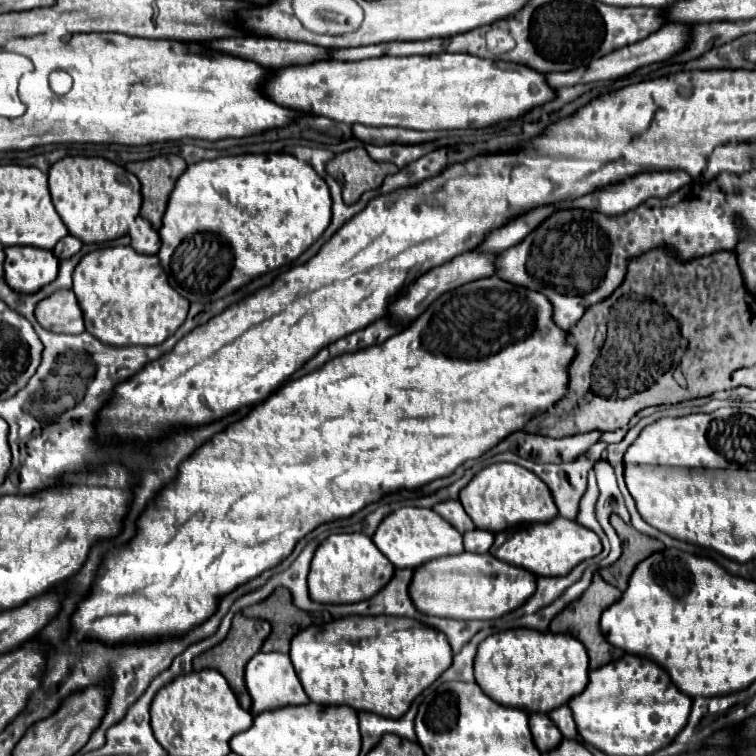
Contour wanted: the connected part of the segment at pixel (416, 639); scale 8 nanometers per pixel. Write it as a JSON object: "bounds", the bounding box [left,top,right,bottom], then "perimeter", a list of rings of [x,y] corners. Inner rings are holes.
{"bounds":[290,615,452,719],"perimeter":[[[348,615],[330,623],[310,625],[296,633],[290,659],[310,701],[324,705],[340,703],[356,711],[372,711],[382,717],[398,719],[408,711],[410,703],[452,665],[452,649],[442,631],[416,619],[392,615]]]}

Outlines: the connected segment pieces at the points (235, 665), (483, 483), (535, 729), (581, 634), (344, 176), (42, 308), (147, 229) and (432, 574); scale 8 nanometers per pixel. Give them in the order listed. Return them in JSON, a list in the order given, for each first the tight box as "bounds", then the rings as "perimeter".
[{"bounds":[194,613,272,711],"perimeter":[[[236,613],[234,619],[232,619],[232,629],[230,629],[228,637],[226,637],[222,643],[218,643],[216,647],[212,647],[210,651],[198,655],[198,657],[194,659],[194,671],[200,671],[200,669],[216,669],[216,671],[220,671],[220,673],[226,677],[226,681],[228,681],[228,685],[232,687],[232,691],[236,693],[240,705],[242,705],[246,711],[252,711],[252,699],[250,699],[248,689],[246,689],[246,683],[244,683],[244,669],[246,669],[246,663],[260,651],[262,643],[264,643],[266,637],[270,635],[270,631],[272,631],[272,627],[270,627],[268,621],[248,619],[248,617],[244,617],[242,613]]]},{"bounds":[460,463,558,533],"perimeter":[[[494,463],[482,469],[472,483],[460,491],[460,503],[478,529],[492,533],[500,533],[520,523],[546,523],[558,515],[548,487],[544,487],[544,483],[540,483],[532,471],[516,463]]]},{"bounds":[530,713,562,753],"perimeter":[[[540,713],[530,715],[530,731],[532,731],[534,743],[540,753],[550,751],[552,747],[556,747],[562,741],[558,727],[552,723],[552,719],[548,715],[540,715]]]},{"bounds":[550,573,622,669],"perimeter":[[[598,573],[594,575],[594,581],[592,585],[588,587],[588,591],[576,601],[576,603],[570,603],[552,623],[550,623],[550,629],[552,633],[578,633],[578,639],[584,643],[584,647],[588,649],[588,655],[590,655],[590,669],[598,669],[600,665],[608,663],[608,661],[614,661],[614,647],[604,639],[602,631],[600,631],[600,615],[602,611],[610,605],[610,603],[616,603],[618,599],[622,597],[620,589],[616,589],[614,585],[606,583]]]},{"bounds":[326,147,398,205],"perimeter":[[[356,147],[336,155],[326,165],[326,171],[340,181],[344,203],[352,205],[364,191],[380,187],[386,175],[394,175],[398,167],[392,163],[378,163],[366,153],[364,147]]]},{"bounds":[34,291,84,335],"perimeter":[[[56,291],[54,295],[42,299],[34,311],[38,323],[56,333],[80,335],[84,331],[82,311],[74,297],[74,291]]]},{"bounds":[130,217,160,255],"perimeter":[[[138,217],[136,223],[130,227],[130,239],[132,239],[130,247],[134,251],[140,251],[142,255],[156,255],[158,249],[160,249],[160,237],[158,237],[158,233],[142,217]]]},{"bounds":[410,551,536,621],"perimeter":[[[468,551],[424,563],[414,571],[410,585],[410,597],[418,611],[462,621],[498,619],[520,607],[532,591],[536,591],[536,575],[530,571],[508,567],[494,557],[490,557],[490,563],[484,563],[484,555],[472,555]]]}]

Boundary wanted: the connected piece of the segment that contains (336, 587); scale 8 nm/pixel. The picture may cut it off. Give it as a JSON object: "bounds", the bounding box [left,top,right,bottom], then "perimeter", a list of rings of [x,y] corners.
{"bounds":[308,533,396,603],"perimeter":[[[340,533],[330,535],[320,543],[314,553],[310,575],[308,575],[308,589],[314,601],[318,603],[358,603],[370,599],[392,579],[396,569],[388,559],[378,551],[372,539],[364,533]]]}

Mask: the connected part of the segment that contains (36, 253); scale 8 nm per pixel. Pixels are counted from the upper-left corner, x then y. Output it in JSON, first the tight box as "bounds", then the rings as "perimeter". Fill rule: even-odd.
{"bounds":[4,247,58,293],"perimeter":[[[8,247],[4,263],[6,283],[20,293],[36,293],[58,275],[58,259],[38,247]]]}

